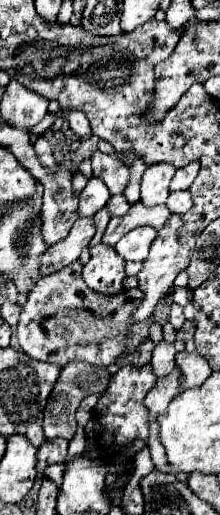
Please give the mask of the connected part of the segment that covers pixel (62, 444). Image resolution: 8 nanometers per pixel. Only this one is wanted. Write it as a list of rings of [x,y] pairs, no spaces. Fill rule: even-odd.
[[[66,439],[46,441],[46,443],[38,449],[38,473],[44,475],[46,467],[52,465],[52,463],[64,463],[66,451],[68,451],[68,441],[66,441]]]

